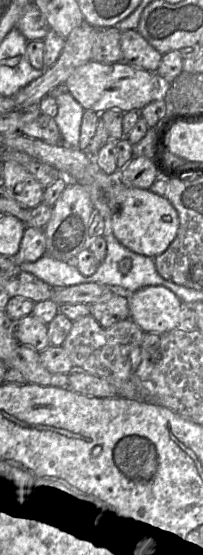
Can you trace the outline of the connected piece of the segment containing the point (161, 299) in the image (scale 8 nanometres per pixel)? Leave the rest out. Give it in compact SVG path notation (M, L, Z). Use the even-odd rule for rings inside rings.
M147 286L128 295L131 319L143 333L163 333L179 324L183 302L163 286Z

